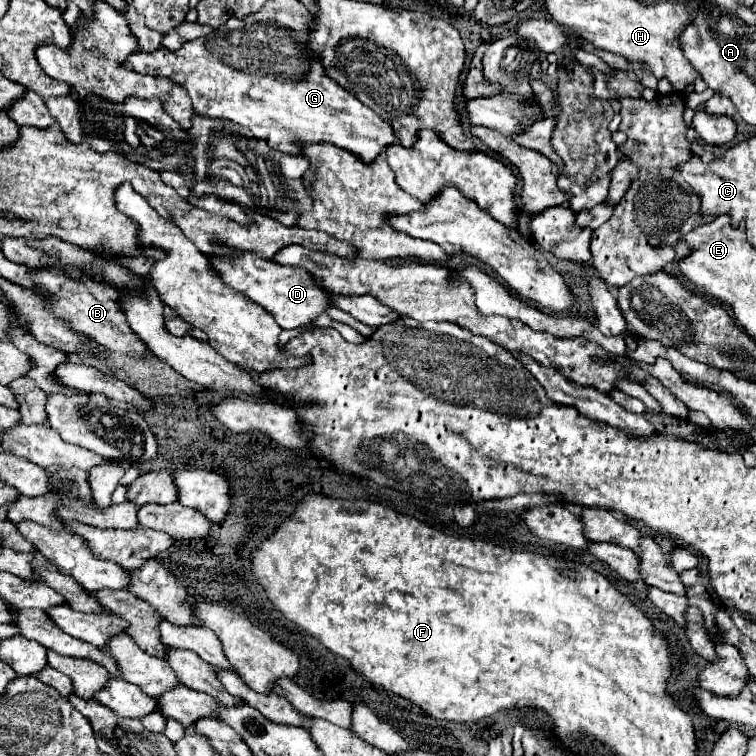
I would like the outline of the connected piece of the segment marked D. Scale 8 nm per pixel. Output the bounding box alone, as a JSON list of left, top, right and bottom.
[210,253,332,329]

